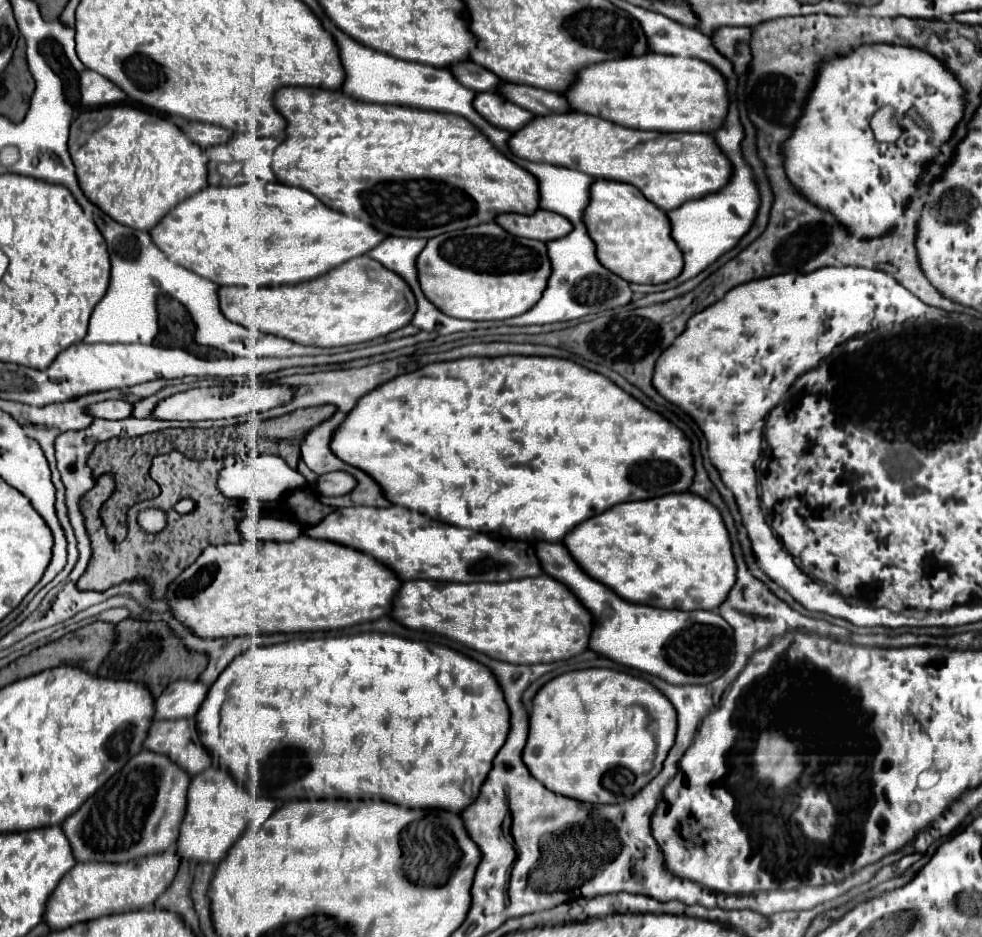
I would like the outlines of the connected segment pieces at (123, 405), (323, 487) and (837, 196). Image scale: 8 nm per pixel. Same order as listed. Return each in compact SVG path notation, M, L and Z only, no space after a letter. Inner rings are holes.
M107 400L101 404L89 406L89 414L95 418L107 418L107 420L119 420L129 418L133 412L133 404L127 400Z
M329 472L317 480L317 492L325 496L341 496L351 492L355 486L357 480L349 472Z
M859 46L851 54L835 58L821 66L815 90L811 92L803 118L799 120L793 136L783 146L787 154L785 174L803 196L825 210L829 208L841 224L847 224L851 234L859 238L877 238L897 226L909 194L915 192L915 184L925 162L929 162L933 156L939 156L941 144L953 134L953 128L957 126L961 116L963 90L953 74L947 72L947 68L939 60L935 60L927 52L905 46ZM883 106L891 106L895 110L897 122L901 126L901 136L893 144L879 144L869 126L871 116ZM917 118L923 120L923 126L917 124Z

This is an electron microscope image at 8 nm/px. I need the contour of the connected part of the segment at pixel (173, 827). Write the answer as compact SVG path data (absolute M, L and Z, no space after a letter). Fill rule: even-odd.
M141 750L63 822L75 858L79 862L129 862L173 848L187 808L189 784L191 776L181 766L171 764L167 756Z

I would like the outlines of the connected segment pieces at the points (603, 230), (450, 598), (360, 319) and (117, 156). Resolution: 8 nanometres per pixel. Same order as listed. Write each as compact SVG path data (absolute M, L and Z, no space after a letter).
M595 180L591 202L585 210L585 224L597 246L599 262L627 282L663 284L683 272L683 252L671 236L667 214L631 184Z
M549 574L537 578L509 580L509 582L441 582L441 580L407 580L401 584L397 598L393 602L391 616L401 624L415 630L431 630L449 636L469 648L485 652L493 658L511 664L539 664L567 660L587 650L589 636L593 632L593 616L581 604L581 600L559 580Z
M369 256L353 258L325 276L293 286L219 288L221 312L249 330L281 336L305 346L349 346L369 342L411 324L415 296L407 282Z
M117 104L81 112L71 124L69 152L85 196L95 200L95 204L115 222L135 230L151 230L171 208L209 186L207 156L203 156L203 150L169 118L135 106Z

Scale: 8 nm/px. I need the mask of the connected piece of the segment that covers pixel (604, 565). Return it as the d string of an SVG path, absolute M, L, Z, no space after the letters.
M693 492L615 504L615 508L575 526L565 536L563 544L589 576L603 582L629 602L677 610L715 610L735 584L735 558L721 512Z

